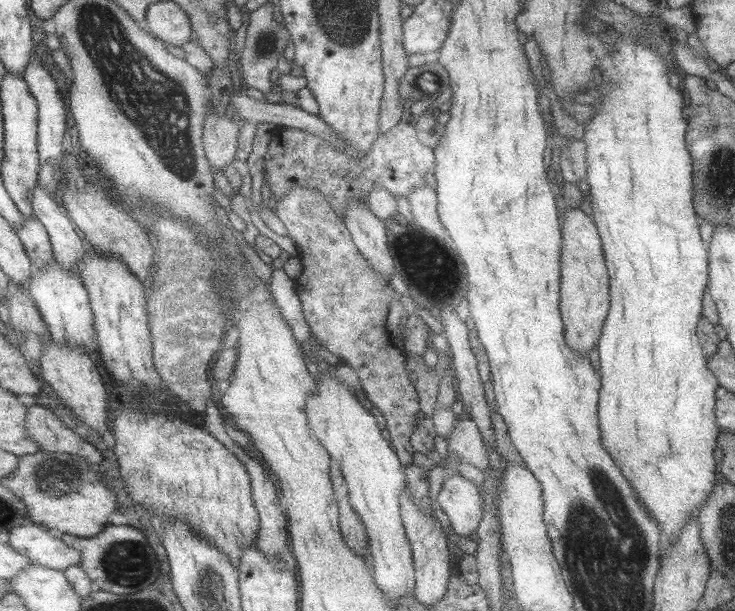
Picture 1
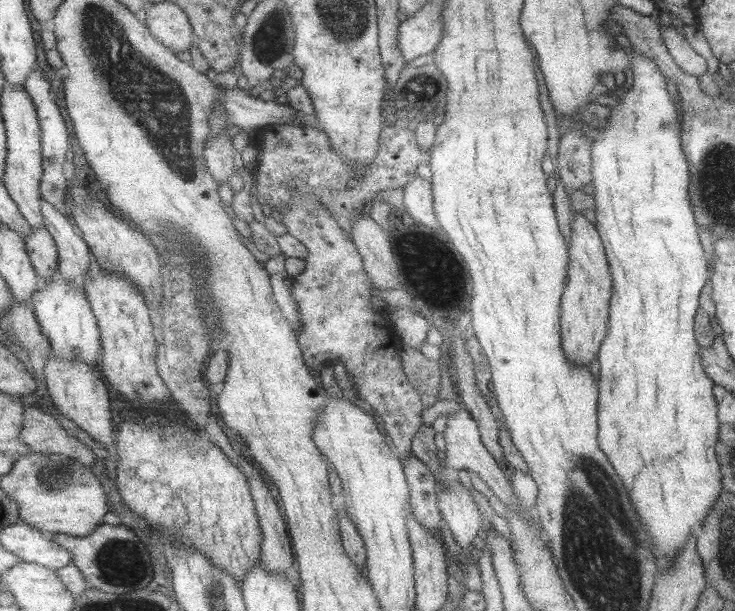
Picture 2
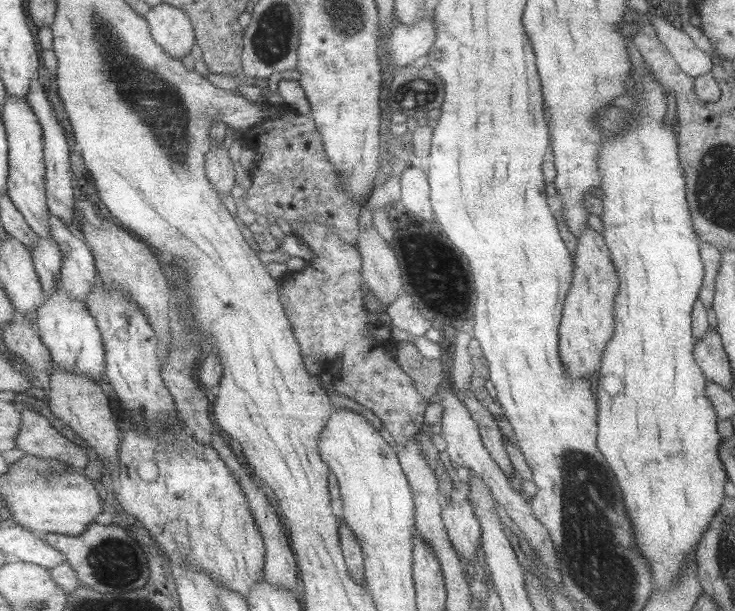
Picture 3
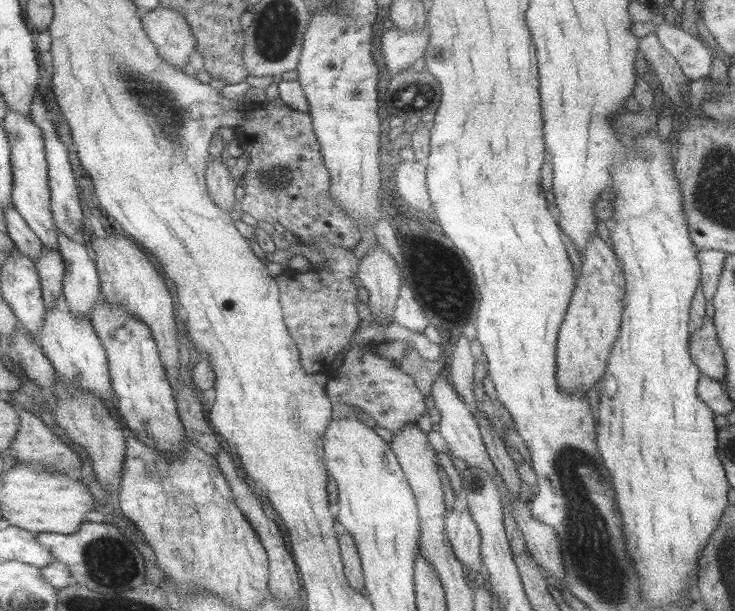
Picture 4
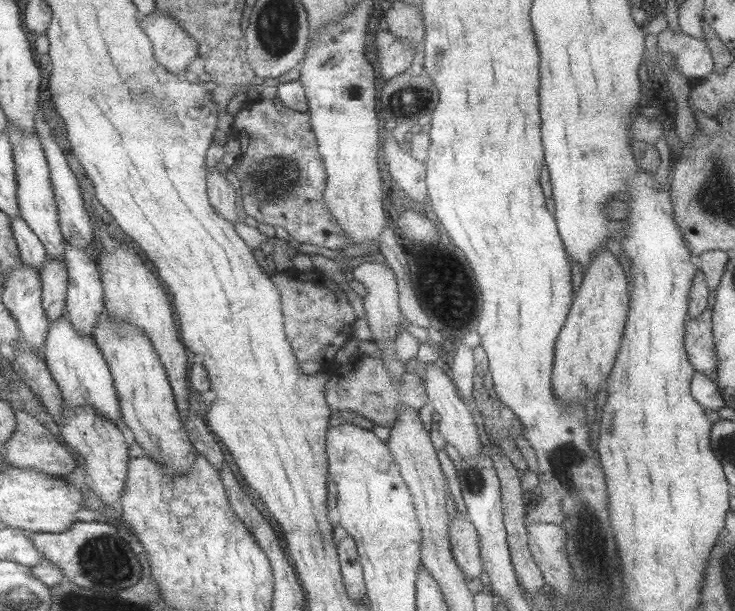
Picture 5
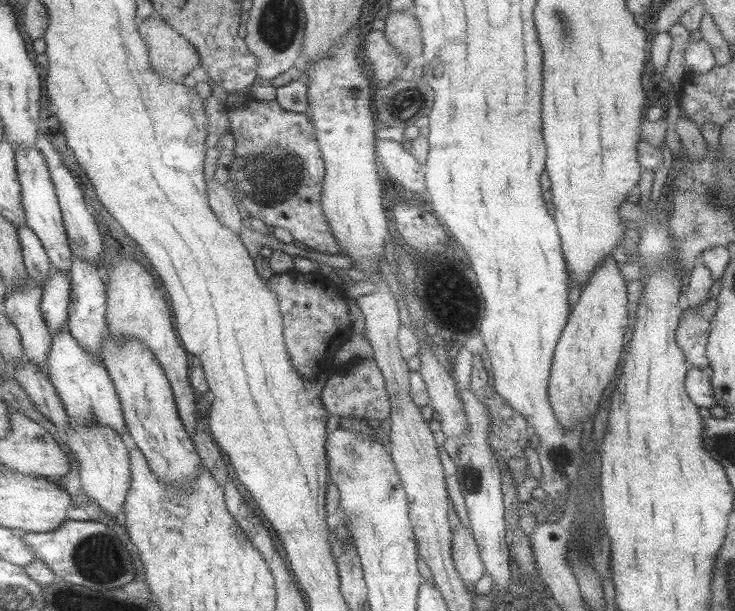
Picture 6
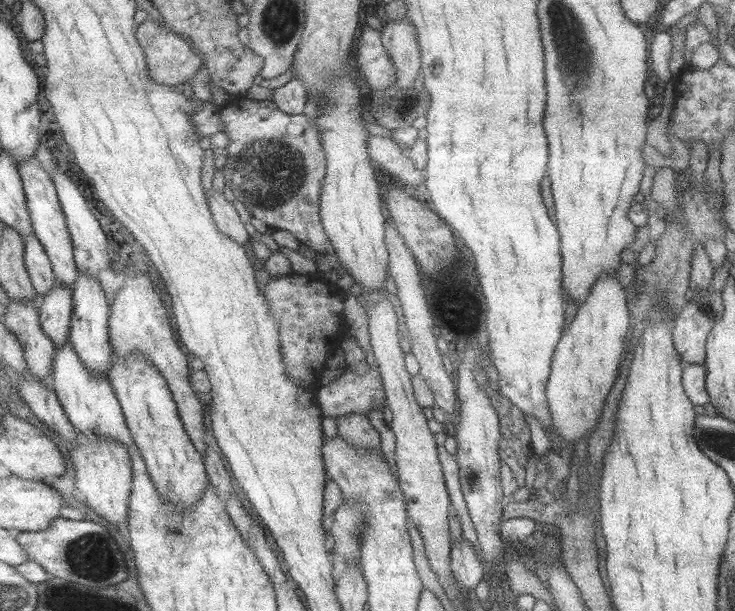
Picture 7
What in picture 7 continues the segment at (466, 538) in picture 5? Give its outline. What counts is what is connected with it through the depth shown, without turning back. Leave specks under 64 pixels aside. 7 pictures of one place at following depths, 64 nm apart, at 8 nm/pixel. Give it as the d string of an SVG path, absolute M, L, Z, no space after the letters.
M464 536L452 545L452 569L454 579L464 584L464 590L468 592L475 590L476 584L486 578L484 564L476 556L476 548Z

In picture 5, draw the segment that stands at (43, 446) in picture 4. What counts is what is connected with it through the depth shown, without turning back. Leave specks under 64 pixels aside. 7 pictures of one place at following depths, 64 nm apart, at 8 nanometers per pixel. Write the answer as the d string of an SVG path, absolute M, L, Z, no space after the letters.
M24 410L17 411L17 416L19 417L19 430L16 431L14 438L10 438L4 446L4 448L8 447L6 460L10 464L20 466L20 468L48 472L51 475L60 475L61 477L76 472L80 459L63 439L54 436L54 432L50 428L46 428L36 416L32 416Z

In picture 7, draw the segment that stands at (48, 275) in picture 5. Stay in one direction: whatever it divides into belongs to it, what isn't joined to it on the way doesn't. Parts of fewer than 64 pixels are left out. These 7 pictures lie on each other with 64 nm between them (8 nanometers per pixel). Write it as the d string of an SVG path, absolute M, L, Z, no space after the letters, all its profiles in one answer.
M58 281L57 286L43 298L41 303L44 332L50 335L58 347L70 342L75 312L75 290Z

